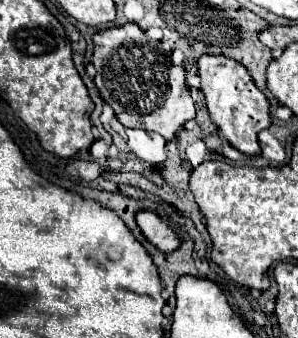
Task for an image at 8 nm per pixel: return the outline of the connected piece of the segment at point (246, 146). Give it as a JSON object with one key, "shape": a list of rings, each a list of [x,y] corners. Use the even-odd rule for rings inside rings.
{"shape":[[[201,55],[197,61],[199,77],[201,77],[201,91],[205,93],[207,109],[211,115],[211,121],[217,125],[219,133],[241,153],[245,155],[259,155],[259,141],[257,133],[261,129],[267,129],[271,123],[269,115],[269,101],[267,97],[255,87],[253,79],[249,77],[247,69],[227,57],[211,57]]]}

